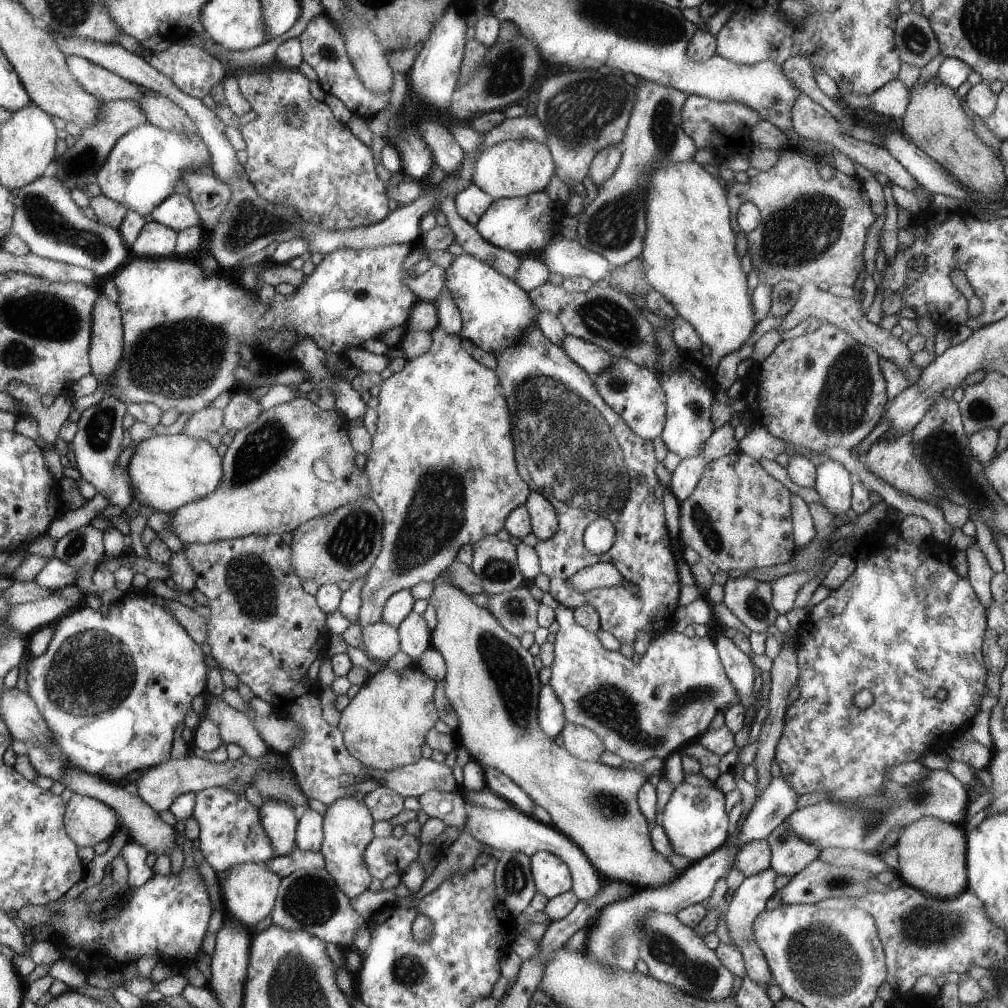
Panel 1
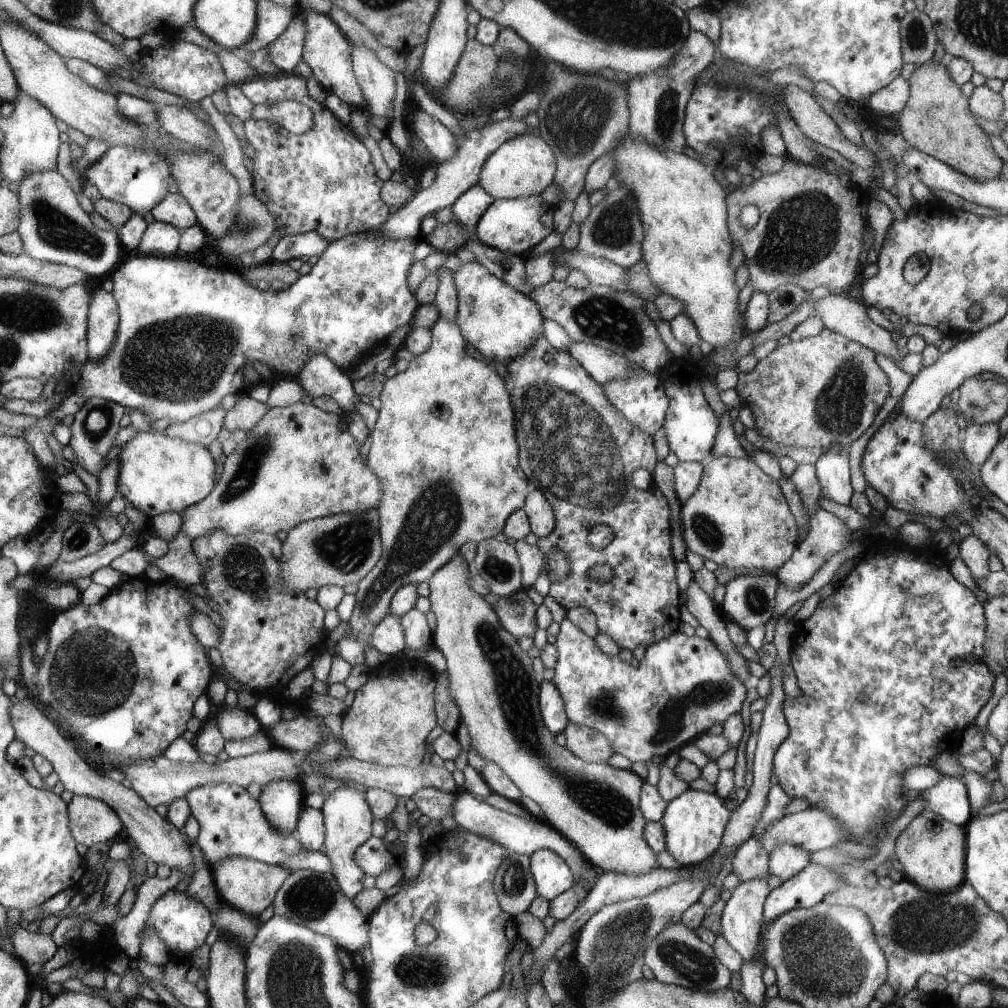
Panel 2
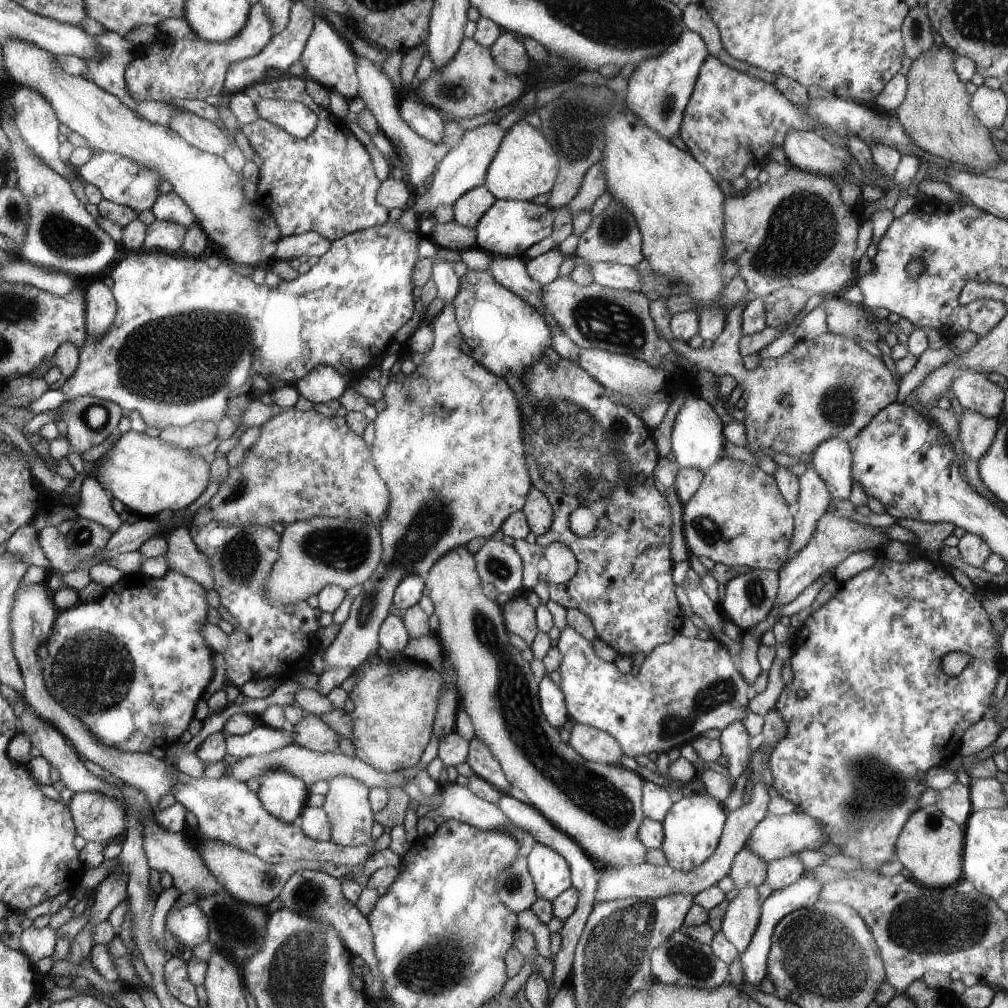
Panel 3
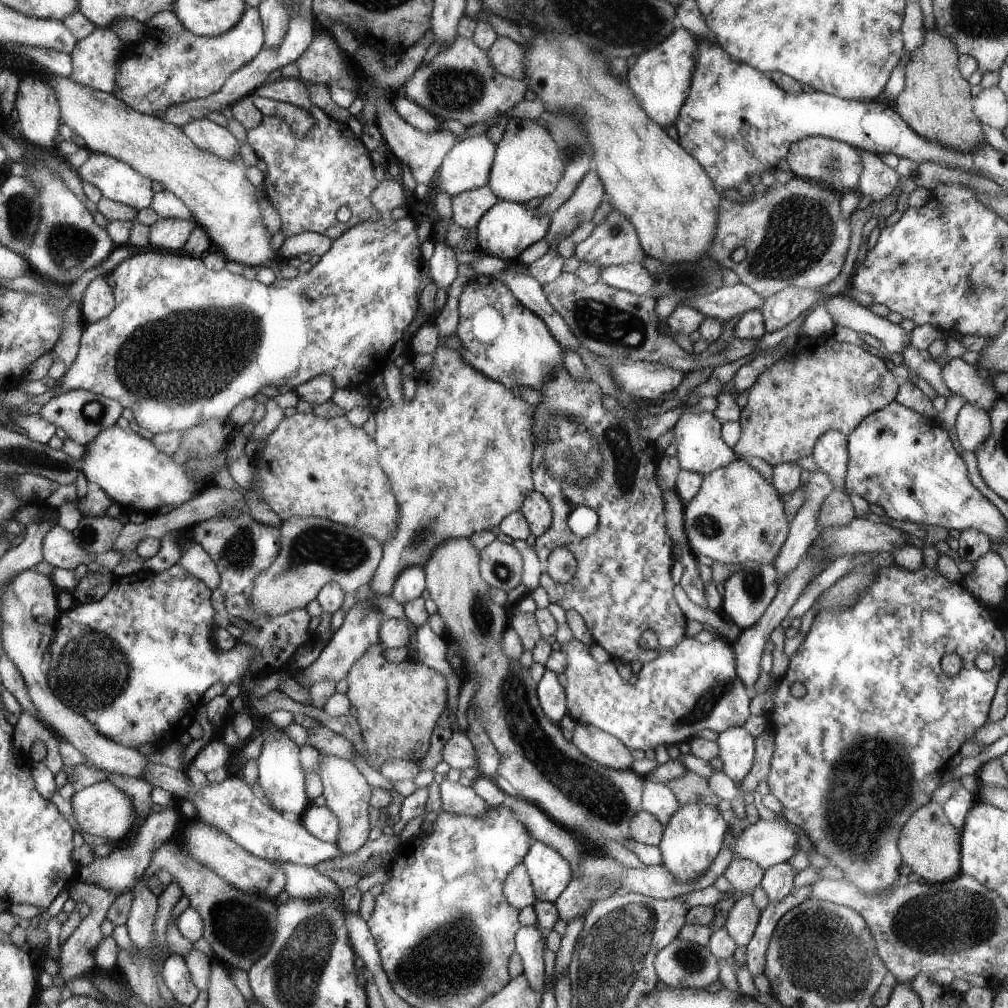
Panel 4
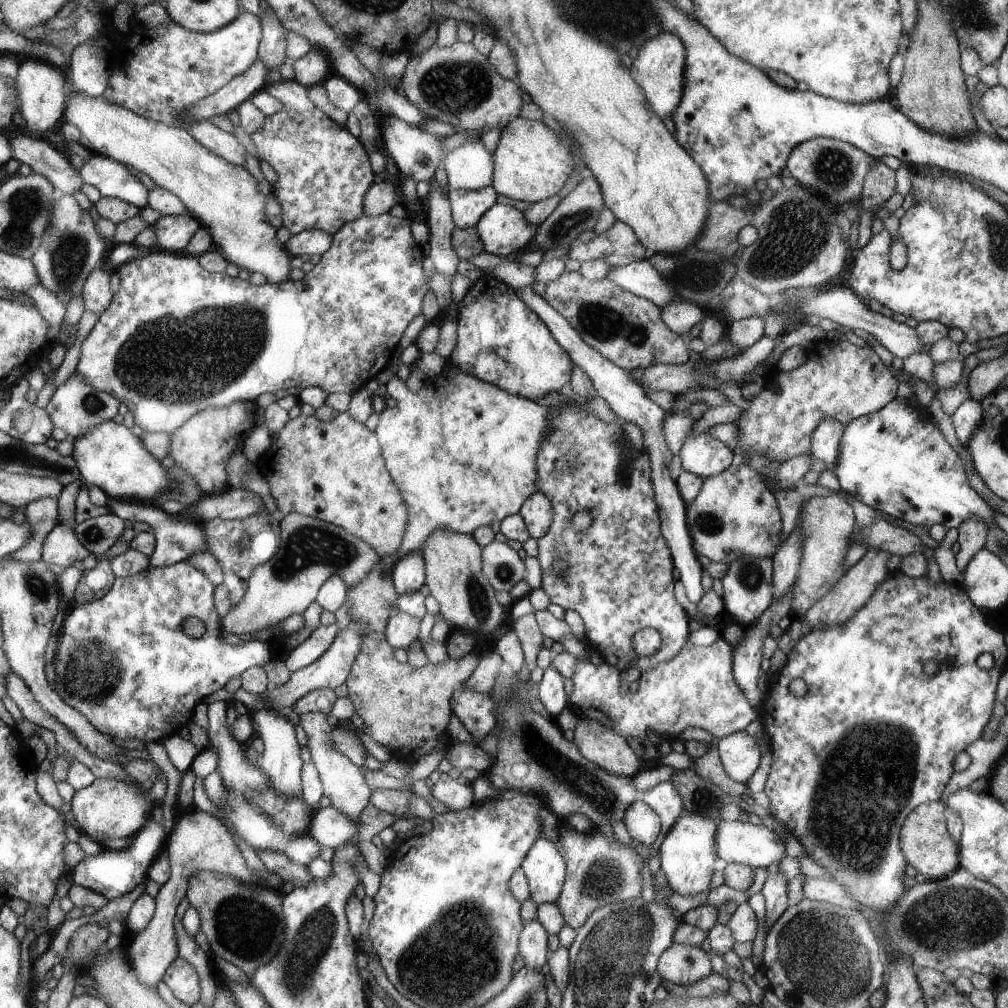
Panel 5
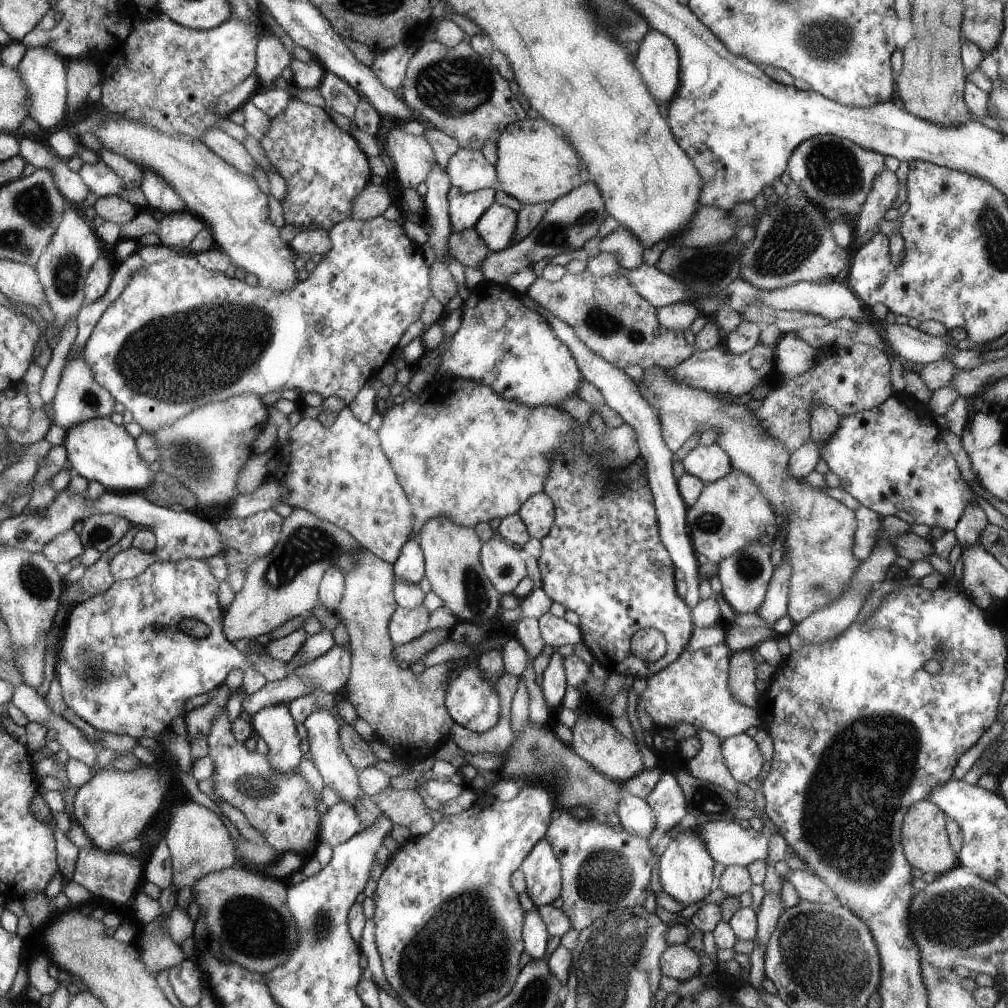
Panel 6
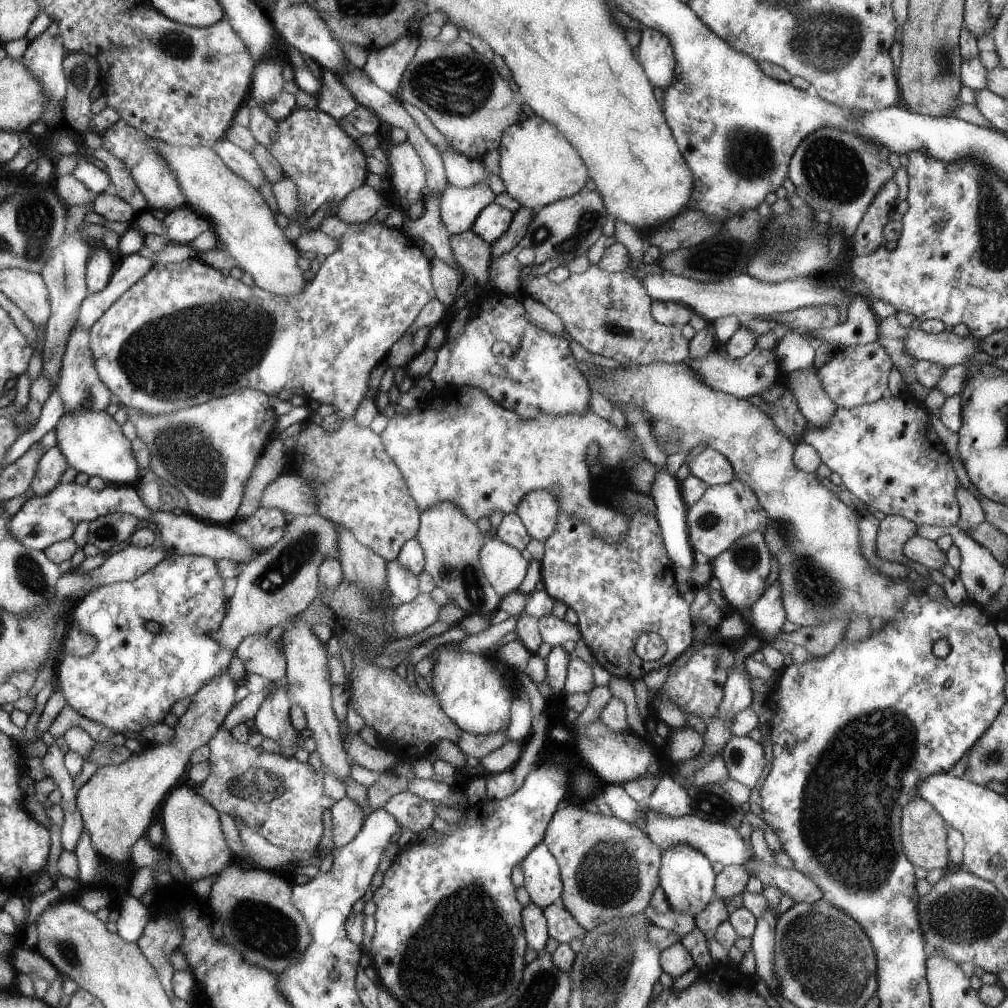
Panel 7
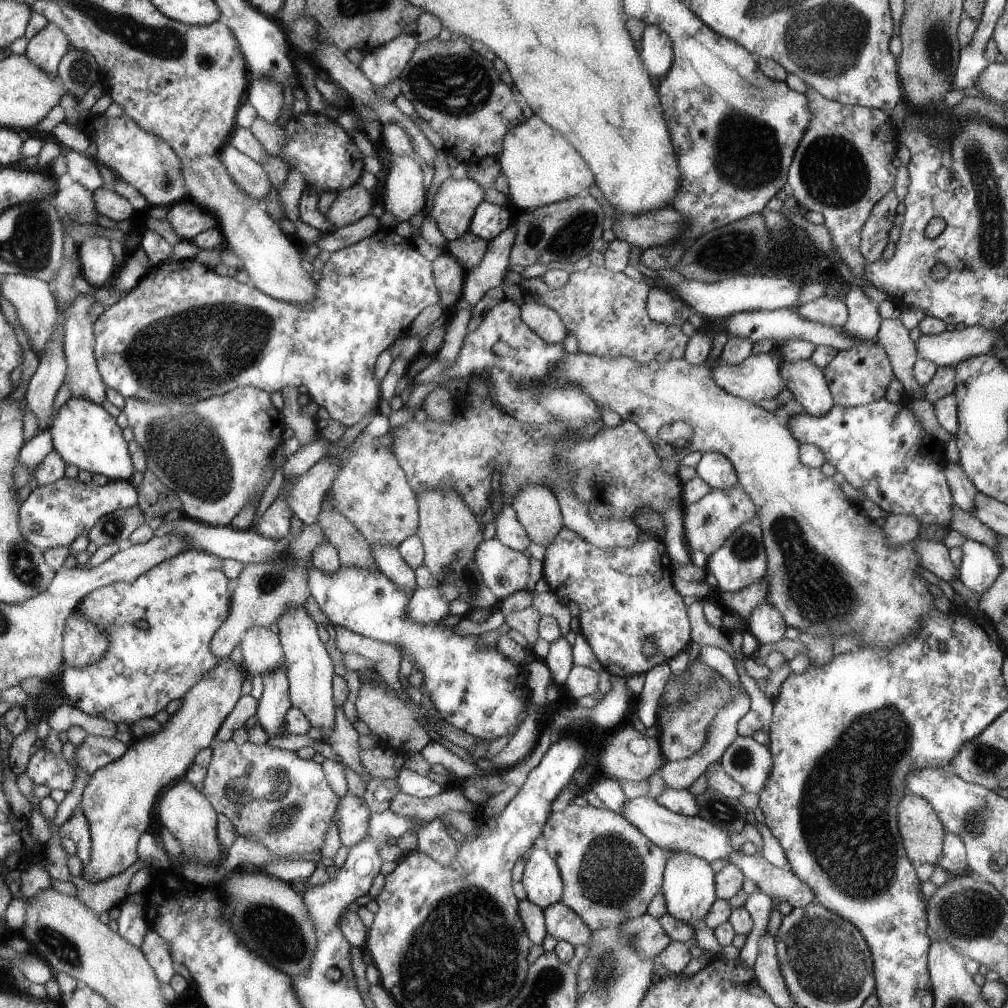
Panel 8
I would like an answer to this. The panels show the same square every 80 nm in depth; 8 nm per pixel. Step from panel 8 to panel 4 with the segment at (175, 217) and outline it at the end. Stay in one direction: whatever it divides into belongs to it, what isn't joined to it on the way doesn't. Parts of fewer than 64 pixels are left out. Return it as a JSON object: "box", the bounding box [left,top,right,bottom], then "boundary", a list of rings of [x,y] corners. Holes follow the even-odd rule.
{"box":[149,218,198,252],"boundary":[[[159,218],[149,226],[149,239],[158,250],[178,252],[182,250],[196,225],[198,224],[193,219]]]}

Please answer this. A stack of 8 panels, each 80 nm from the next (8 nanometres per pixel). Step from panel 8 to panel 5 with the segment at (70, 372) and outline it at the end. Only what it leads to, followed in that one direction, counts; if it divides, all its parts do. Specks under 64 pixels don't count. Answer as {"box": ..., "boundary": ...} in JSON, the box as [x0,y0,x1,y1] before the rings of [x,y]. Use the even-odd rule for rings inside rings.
{"box":[45,375,121,438],"boundary":[[[80,375],[72,376],[55,388],[50,402],[45,406],[50,423],[65,430],[70,437],[78,438],[86,431],[92,430],[98,423],[112,420],[118,413],[121,402],[112,394],[99,391],[88,384]]]}

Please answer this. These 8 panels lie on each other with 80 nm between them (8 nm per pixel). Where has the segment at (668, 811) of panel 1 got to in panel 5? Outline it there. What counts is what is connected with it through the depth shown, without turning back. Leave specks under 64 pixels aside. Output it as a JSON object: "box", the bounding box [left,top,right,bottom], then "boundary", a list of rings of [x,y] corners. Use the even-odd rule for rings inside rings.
{"box":[658,812,720,897],"boundary":[[[685,812],[666,833],[658,851],[659,874],[672,893],[687,897],[700,895],[712,889],[712,875],[720,863],[716,851],[718,823],[704,815]]]}

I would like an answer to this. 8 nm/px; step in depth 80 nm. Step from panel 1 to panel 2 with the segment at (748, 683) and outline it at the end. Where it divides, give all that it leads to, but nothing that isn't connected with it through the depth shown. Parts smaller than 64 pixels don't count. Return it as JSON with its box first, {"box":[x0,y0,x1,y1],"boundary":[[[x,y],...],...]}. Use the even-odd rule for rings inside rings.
{"box":[685,578,751,682],"boundary":[[[694,578],[686,587],[685,595],[687,596],[686,606],[690,614],[706,628],[709,638],[716,641],[718,648],[728,657],[734,672],[742,678],[743,682],[747,680],[751,676],[747,668],[748,660],[736,651],[736,645],[730,640],[726,628],[727,619],[718,604],[702,590]]]}

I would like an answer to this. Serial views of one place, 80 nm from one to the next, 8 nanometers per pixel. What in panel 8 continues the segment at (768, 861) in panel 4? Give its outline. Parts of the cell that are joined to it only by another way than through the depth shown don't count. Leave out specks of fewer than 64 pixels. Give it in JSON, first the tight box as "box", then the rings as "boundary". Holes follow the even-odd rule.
{"box":[619,795,735,862],"boundary":[[[649,795],[625,802],[619,812],[626,820],[637,826],[655,845],[672,853],[688,853],[708,862],[725,860],[735,850],[730,846],[729,836],[725,830],[713,825],[702,817],[687,817],[659,805],[656,799]]]}

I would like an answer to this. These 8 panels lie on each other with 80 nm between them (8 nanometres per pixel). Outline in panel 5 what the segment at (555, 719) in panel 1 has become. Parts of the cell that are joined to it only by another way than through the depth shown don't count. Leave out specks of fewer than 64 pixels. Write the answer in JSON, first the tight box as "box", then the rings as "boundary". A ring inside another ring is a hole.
{"box":[537,665,569,718],"boundary":[[[554,665],[543,670],[542,680],[537,684],[537,692],[551,718],[556,718],[569,704],[564,691],[564,678]]]}

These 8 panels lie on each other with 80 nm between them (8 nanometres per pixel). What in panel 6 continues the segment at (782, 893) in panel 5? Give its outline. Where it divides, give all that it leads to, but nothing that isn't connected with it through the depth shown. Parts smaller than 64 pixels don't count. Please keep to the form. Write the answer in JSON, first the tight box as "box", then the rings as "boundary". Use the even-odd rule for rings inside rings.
{"box":[754,892,786,950],"boundary":[[[766,892],[757,912],[757,931],[754,938],[754,942],[760,944],[762,950],[766,950],[767,942],[784,910],[786,909],[780,894]]]}

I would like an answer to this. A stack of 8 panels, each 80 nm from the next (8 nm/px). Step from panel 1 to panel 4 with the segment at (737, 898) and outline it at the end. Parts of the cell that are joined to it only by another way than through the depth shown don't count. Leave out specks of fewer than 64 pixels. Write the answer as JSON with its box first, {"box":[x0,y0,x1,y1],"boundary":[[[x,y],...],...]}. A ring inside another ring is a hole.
{"box":[724,894,761,946],"boundary":[[[752,894],[736,901],[729,912],[724,928],[730,933],[737,946],[746,946],[755,933],[761,912],[752,901]]]}

